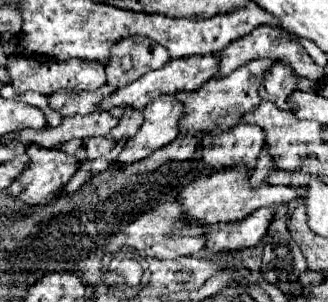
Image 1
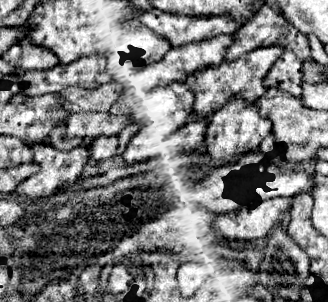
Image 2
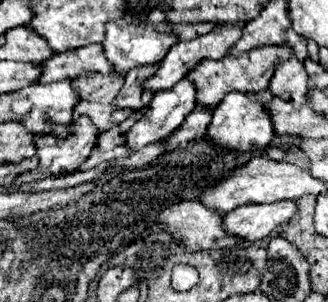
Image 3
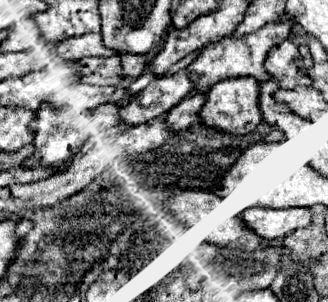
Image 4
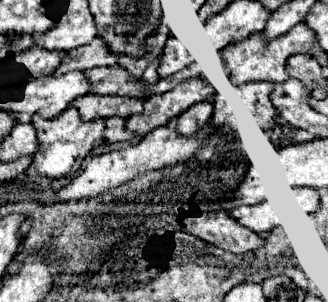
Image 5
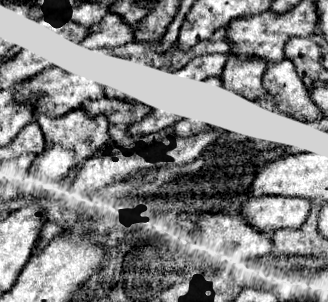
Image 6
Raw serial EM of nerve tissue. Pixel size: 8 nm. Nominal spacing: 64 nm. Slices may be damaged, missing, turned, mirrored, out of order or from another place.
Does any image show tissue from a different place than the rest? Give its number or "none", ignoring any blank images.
none

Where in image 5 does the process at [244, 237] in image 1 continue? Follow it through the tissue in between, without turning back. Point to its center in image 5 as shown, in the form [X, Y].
[264, 218]

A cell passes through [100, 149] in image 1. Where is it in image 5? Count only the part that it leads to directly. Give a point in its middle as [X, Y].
[115, 133]

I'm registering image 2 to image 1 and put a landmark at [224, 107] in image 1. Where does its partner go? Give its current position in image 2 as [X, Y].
[227, 101]

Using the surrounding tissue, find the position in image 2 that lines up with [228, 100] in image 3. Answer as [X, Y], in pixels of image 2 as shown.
[230, 98]

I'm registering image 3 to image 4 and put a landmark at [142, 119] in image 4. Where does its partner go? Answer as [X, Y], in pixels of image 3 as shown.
[155, 131]

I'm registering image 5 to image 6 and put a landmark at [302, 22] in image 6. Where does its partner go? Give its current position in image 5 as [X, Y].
[305, 35]

